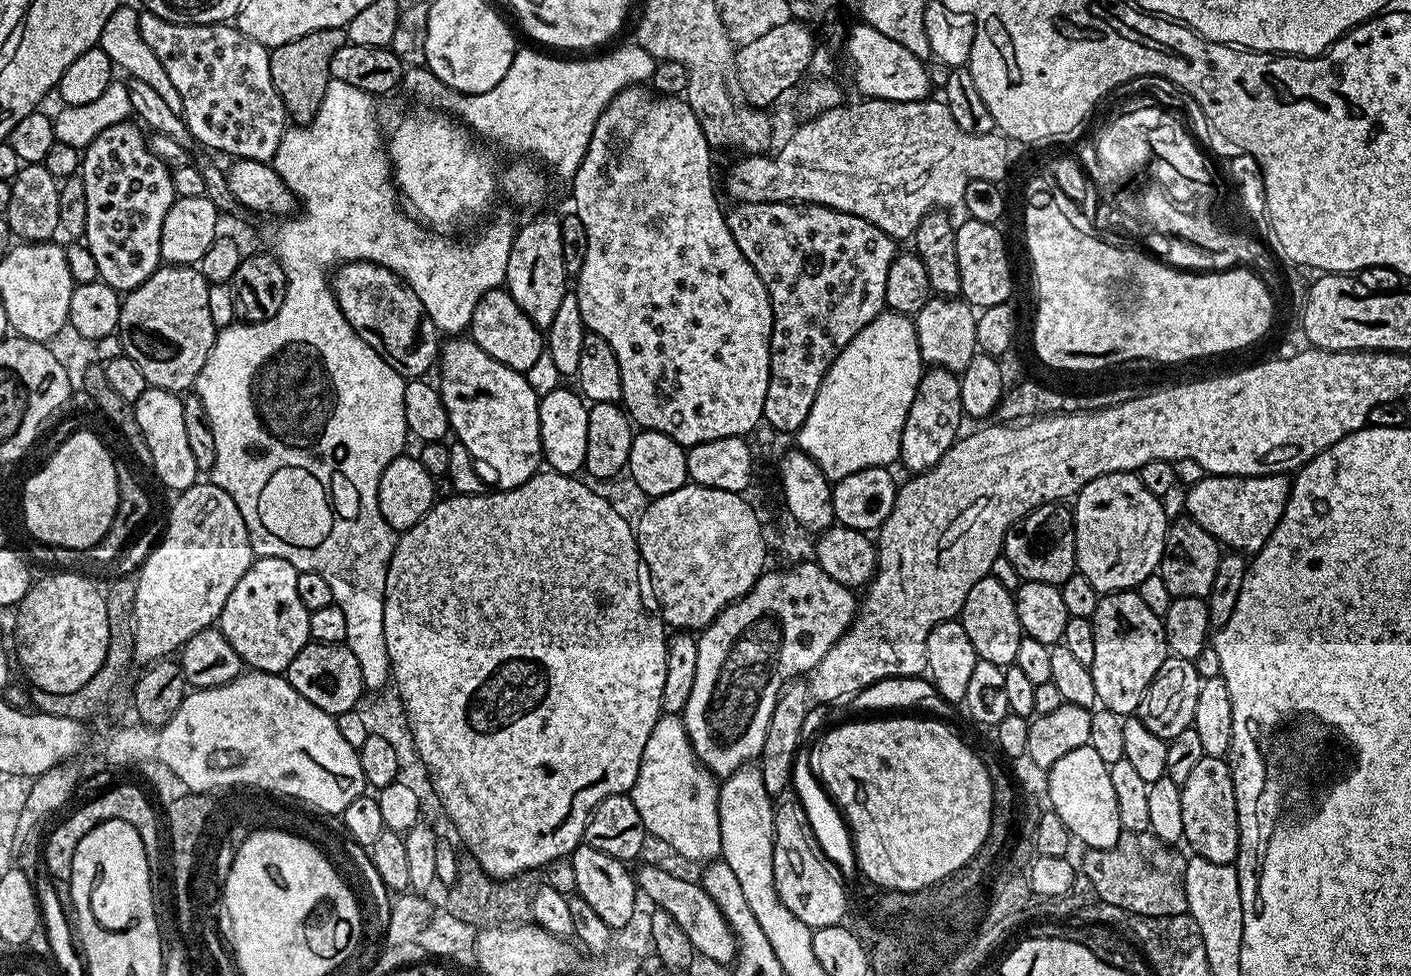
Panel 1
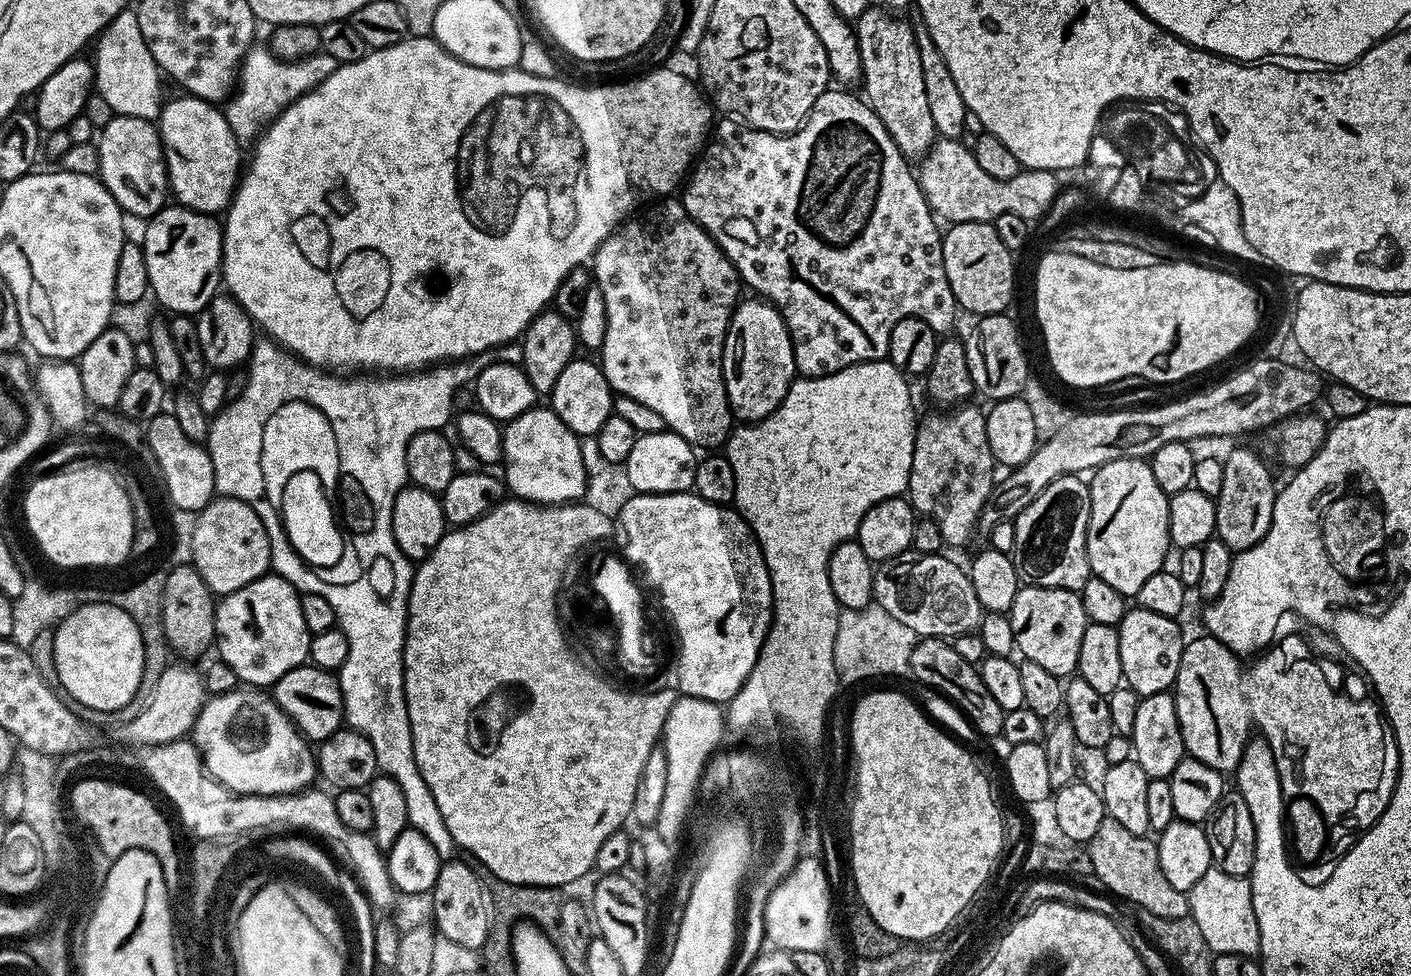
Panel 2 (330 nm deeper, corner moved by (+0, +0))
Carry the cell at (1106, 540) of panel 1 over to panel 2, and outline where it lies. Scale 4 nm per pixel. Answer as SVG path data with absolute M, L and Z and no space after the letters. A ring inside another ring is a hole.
M1127 456L1121 460L1111 460L1095 469L1090 476L1092 497L1090 498L1090 522L1086 534L1086 554L1091 575L1102 578L1102 582L1114 586L1125 598L1135 598L1138 590L1150 574L1165 567L1164 559L1170 553L1168 539L1168 497L1154 482L1151 463L1144 458Z

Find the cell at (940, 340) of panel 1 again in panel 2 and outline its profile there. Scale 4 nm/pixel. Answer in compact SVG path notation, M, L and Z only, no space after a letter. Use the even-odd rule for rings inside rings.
M965 402L947 410L936 410L933 416L928 416L925 420L923 417L916 425L914 458L910 462L906 496L921 517L932 520L938 526L949 549L962 547L971 538L972 531L977 531L982 510L992 496L993 487L998 480L998 465L990 450L990 441L986 438L986 415L974 405L975 403Z

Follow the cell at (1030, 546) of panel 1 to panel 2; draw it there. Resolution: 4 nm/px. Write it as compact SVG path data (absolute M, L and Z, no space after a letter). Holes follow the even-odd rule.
M1079 475L1060 476L1017 514L1014 521L1014 546L1011 550L1014 570L1021 585L1061 588L1080 592L1086 586L1090 569L1086 554L1086 534L1090 522L1092 489Z

